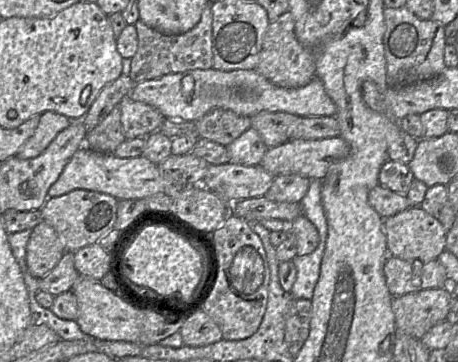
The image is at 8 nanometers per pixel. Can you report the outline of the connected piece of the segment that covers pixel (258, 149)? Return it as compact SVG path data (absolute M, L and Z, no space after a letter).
M249 127L226 147L229 162L245 166L259 165L268 147L259 133Z

